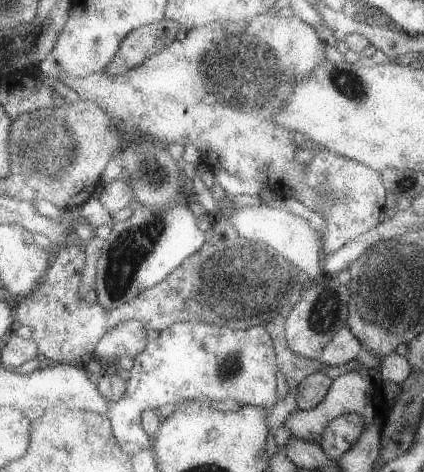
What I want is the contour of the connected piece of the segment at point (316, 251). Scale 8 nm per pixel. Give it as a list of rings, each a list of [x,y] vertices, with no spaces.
[[[266,203],[250,208],[239,208],[232,215],[231,221],[237,226],[242,236],[248,240],[269,244],[272,249],[276,249],[278,253],[295,264],[305,278],[316,278],[316,280],[321,278],[321,260],[324,254],[320,232],[314,231],[302,216],[278,206],[268,206]]]

